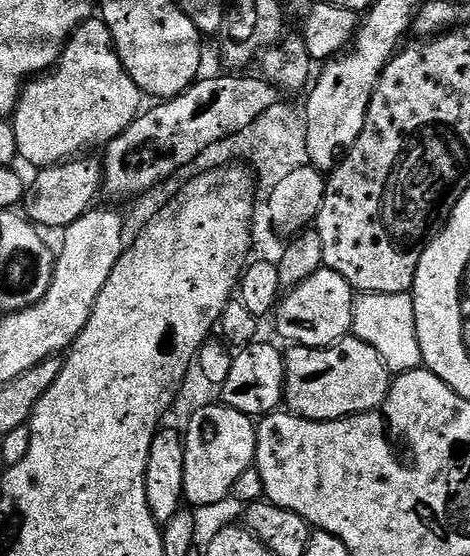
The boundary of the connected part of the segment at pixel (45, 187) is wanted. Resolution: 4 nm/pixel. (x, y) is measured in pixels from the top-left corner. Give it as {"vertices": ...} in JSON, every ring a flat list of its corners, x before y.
{"vertices":[[74,157,55,167,42,167,36,172,37,180,28,184,23,200,23,211,30,223,38,228,64,229,79,221,94,206,103,191,103,163,100,158]]}

